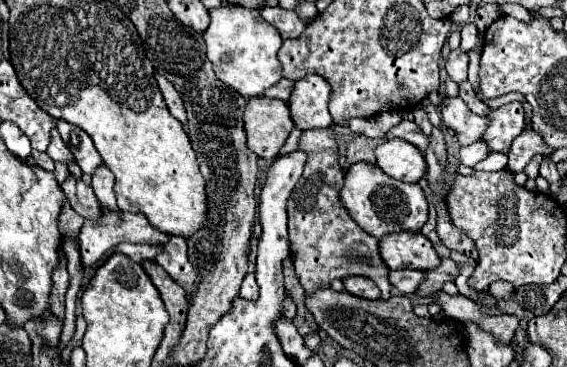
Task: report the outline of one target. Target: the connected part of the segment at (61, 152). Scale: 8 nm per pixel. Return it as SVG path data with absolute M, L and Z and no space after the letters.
M56 129L50 133L50 145L48 145L48 151L46 151L46 153L48 153L54 161L62 161L62 163L68 163L68 159L72 159L68 147L64 145L64 141L60 139L60 135L58 135Z

